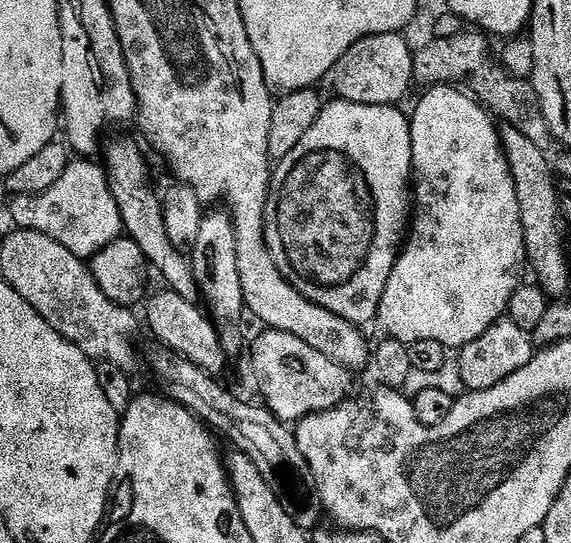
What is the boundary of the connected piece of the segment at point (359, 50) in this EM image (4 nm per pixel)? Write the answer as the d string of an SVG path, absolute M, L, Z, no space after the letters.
M400 33L374 35L362 39L338 66L336 89L345 101L363 105L396 105L414 85L414 49Z

